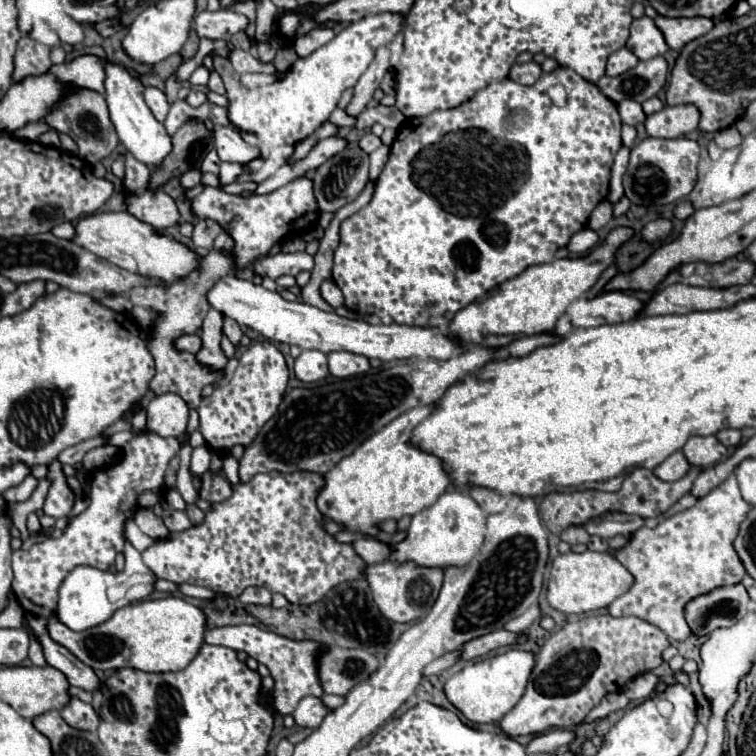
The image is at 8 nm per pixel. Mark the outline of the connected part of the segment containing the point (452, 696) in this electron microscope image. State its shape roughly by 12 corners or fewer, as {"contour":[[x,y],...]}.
{"contour":[[509,649],[471,663],[445,683],[473,723],[503,719],[537,663]]}

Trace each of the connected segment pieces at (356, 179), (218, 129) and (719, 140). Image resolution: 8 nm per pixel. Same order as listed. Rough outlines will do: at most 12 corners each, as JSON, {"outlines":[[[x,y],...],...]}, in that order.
{"outlines":[[[343,149],[315,171],[321,211],[351,203],[369,181],[369,155]],[[215,125],[221,161],[247,163],[259,155],[231,127]],[[731,125],[715,133],[719,149],[741,143],[737,127]]]}

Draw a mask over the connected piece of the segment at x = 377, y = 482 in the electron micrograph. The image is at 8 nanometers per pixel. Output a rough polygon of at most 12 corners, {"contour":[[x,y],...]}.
{"contour":[[409,409],[325,475],[319,511],[351,531],[415,515],[451,485],[413,447]]}

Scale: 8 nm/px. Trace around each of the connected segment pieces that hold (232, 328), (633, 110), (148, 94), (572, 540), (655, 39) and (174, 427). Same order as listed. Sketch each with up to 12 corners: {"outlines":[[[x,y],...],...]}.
{"outlines":[[[223,321],[223,335],[233,345],[241,341],[243,331],[237,321]],[[625,99],[619,107],[625,125],[639,125],[645,113],[637,101]],[[145,89],[145,103],[157,121],[165,121],[169,103],[163,91]],[[567,527],[561,541],[569,545],[589,543],[589,533],[583,527]],[[633,19],[627,49],[653,59],[669,47],[653,19]],[[175,393],[153,397],[145,411],[149,431],[185,433],[189,407]]]}

